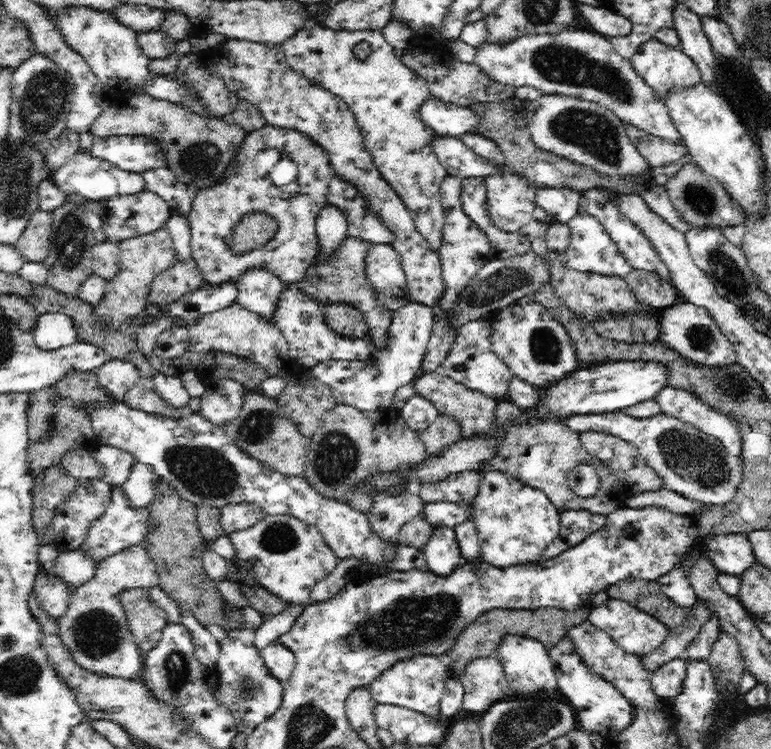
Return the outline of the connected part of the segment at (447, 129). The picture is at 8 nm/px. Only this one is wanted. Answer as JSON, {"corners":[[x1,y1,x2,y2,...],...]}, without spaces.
{"corners":[[433,96,420,103,417,116,435,134,453,137,474,132,478,124,478,115,470,107,448,103]]}

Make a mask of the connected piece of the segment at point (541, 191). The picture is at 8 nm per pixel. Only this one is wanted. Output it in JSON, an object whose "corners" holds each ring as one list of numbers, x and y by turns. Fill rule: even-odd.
{"corners":[[537,188,535,201,552,216,553,222,566,223,578,212,582,192,569,188]]}

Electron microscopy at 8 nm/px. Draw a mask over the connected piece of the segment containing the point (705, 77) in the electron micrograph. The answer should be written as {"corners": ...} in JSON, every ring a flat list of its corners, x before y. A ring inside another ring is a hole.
{"corners":[[676,4,673,18,680,37,680,48,699,65,700,80,711,85,714,82,716,54,703,30,701,18,680,4]]}

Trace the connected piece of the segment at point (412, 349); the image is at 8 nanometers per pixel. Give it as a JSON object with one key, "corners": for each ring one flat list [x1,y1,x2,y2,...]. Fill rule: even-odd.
{"corners":[[410,302,392,311,392,324,388,330,386,348,376,351,362,361,330,360,318,364,310,368,311,375,319,383,327,385,336,405,352,406,362,411,392,408,395,392,402,386,414,382,420,375,436,317,432,310,418,302]]}

